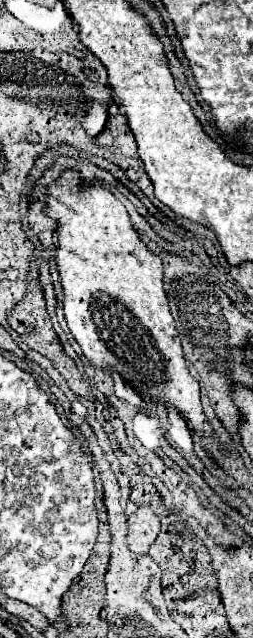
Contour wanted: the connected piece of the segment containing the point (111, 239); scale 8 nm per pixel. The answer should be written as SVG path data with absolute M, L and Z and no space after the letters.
M65 171L57 183L49 185L49 197L47 197L47 213L59 223L57 227L57 269L59 269L59 275L61 275L61 285L63 285L63 291L65 291L65 319L67 319L67 325L69 325L69 331L71 335L75 337L75 341L81 345L83 349L83 355L89 359L89 363L95 367L95 369L105 369L105 371L115 371L119 373L127 383L131 383L135 387L135 391L145 399L145 401L153 401L153 403L163 403L163 405L171 405L177 409L177 413L183 417L183 421L189 425L189 429L199 435L199 437L211 437L213 435L213 427L211 423L207 421L205 413L203 413L203 407L201 407L201 397L199 397L199 383L189 375L189 369L187 369L187 363L185 363L185 357L183 357L183 347L181 347L181 339L179 339L179 333L175 329L175 323L173 323L173 317L171 317L171 311L169 311L169 301L167 301L167 293L163 289L163 261L139 239L135 227L131 225L131 217L125 209L125 205L107 189L103 187L83 187L79 185L79 175L75 171Z

